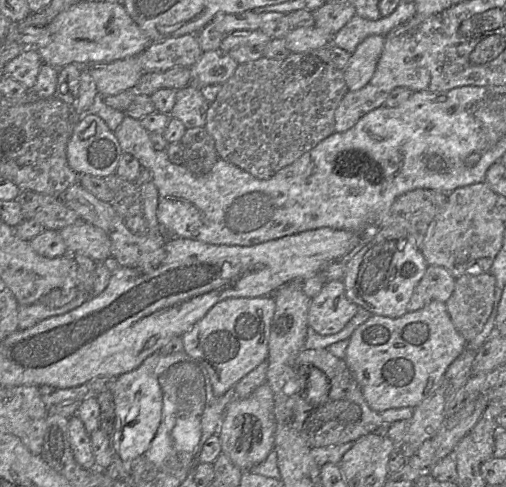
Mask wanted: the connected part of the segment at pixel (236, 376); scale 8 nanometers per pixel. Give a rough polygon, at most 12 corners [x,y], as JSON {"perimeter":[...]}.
{"perimeter":[[272,295],[227,298],[182,335],[222,396],[267,360]]}

